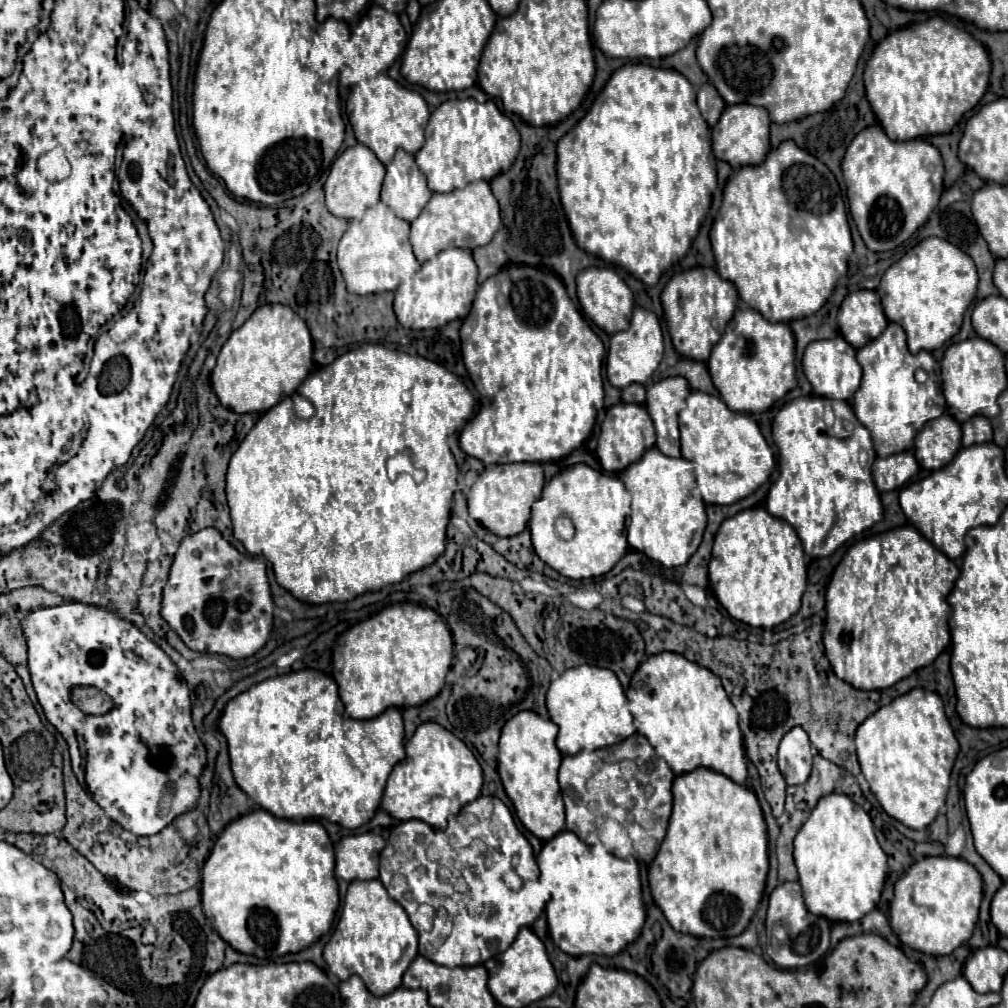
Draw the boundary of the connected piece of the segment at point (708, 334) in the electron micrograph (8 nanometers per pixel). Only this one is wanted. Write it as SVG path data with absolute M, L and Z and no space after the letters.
M696 267L674 275L662 291L664 315L674 351L684 359L706 363L714 343L718 343L726 323L732 319L736 303L738 303L738 293L734 285L722 279L710 267Z

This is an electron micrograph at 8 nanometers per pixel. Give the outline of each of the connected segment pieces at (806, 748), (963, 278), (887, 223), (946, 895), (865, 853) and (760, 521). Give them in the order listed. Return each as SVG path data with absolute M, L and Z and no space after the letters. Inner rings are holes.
M802 727L788 731L778 749L778 769L788 785L800 785L810 777L814 749Z
M928 237L910 249L882 275L878 297L888 321L898 323L908 335L910 353L934 351L950 341L962 327L964 311L974 301L978 273L974 261L946 239Z
M880 125L866 127L846 149L842 173L852 219L870 251L890 251L902 245L926 223L942 195L944 165L940 151L926 139L892 141Z
M924 857L896 883L889 921L898 939L920 953L942 957L970 939L982 901L982 877L960 857Z
M834 793L834 795L826 795L826 799L820 799L818 801L818 807L814 807L810 819L802 825L802 829L798 831L796 839L794 839L794 861L796 861L796 867L798 867L798 873L800 873L800 885L802 885L802 893L804 893L804 905L810 913L814 915L822 915L830 921L858 921L862 919L866 913L870 913L878 901L880 901L880 895L882 895L882 887L884 887L884 881L886 881L886 875L888 875L888 863L886 863L886 853L882 851L876 835L874 835L874 827L872 827L872 819L868 817L868 813L864 809L860 809L850 797L842 795L842 793Z
M752 507L740 511L738 515L722 523L718 535L714 537L712 561L708 565L708 573L710 573L710 589L712 593L716 593L716 599L730 613L730 617L736 617L738 621L750 627L770 629L784 623L800 609L800 599L806 589L806 553L802 551L802 543L796 531L786 521L774 519L764 507Z

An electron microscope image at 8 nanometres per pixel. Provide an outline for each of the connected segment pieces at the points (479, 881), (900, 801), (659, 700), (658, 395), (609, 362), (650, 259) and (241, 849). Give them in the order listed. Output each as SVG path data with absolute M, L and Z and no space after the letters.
M478 797L474 803L468 803L466 807L462 807L462 811L458 815L450 817L448 829L444 829L444 831L434 831L428 823L416 821L416 819L400 823L400 825L396 825L392 829L390 839L388 839L388 845L382 851L382 855L380 855L380 881L384 883L390 899L396 901L396 903L400 903L404 907L404 911L408 913L410 923L412 923L412 927L418 933L418 943L420 943L418 951L420 951L420 955L424 955L426 959L430 959L430 961L434 961L438 965L444 965L444 967L472 967L472 965L482 965L490 957L500 955L502 951L506 951L510 947L510 943L516 939L518 931L522 927L530 927L538 919L538 915L544 911L546 903L550 901L550 893L540 885L538 879L540 879L540 871L538 871L538 865L534 861L534 853L532 853L530 843L518 831L510 809L500 799L496 799L496 797Z
M912 689L910 693L894 699L890 705L880 707L858 727L856 753L870 791L892 819L910 829L926 829L936 819L936 815L944 811L944 801L950 787L950 773L958 755L958 741L946 719L942 699L936 693L926 689Z
M660 653L648 657L642 667L638 667L630 681L628 696L626 689L624 693L634 729L650 741L676 775L704 767L740 785L746 781L748 769L738 713L712 671L698 667L682 655Z
M668 377L648 387L646 409L656 427L656 447L670 457L680 457L678 413L690 393L686 379Z
M636 307L634 313L632 313L630 327L626 331L614 333L610 337L610 349L608 349L608 357L606 357L606 377L608 377L608 381L618 389L628 387L630 383L646 385L650 381L652 373L660 365L662 351L664 351L664 343L662 343L662 331L661 325L658 323L658 317L648 309Z
M634 63L620 67L610 77L602 93L596 97L588 115L560 139L558 143L558 189L560 189L562 207L566 211L572 235L580 249L584 249L586 253L602 261L608 261L608 263L614 263L626 269L628 273L632 273L636 279L640 279L646 285L656 285L660 275L668 271L674 263L678 263L688 253L690 243L698 235L702 219L710 207L712 191L716 189L716 161L712 157L712 147L710 147L710 127L706 125L706 121L702 119L698 111L696 91L690 85L690 81L674 69L654 69L650 65L634 65Z
M260 809L230 823L218 837L202 869L202 909L218 935L236 951L260 959L298 953L326 935L338 909L334 877L334 847L326 829L316 821L286 821Z

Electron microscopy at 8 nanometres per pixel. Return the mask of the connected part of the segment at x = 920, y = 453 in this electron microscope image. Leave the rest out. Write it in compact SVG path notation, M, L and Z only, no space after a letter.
M942 415L930 423L916 435L914 457L918 459L920 467L936 471L946 467L958 449L962 447L962 431L956 419L950 415Z

